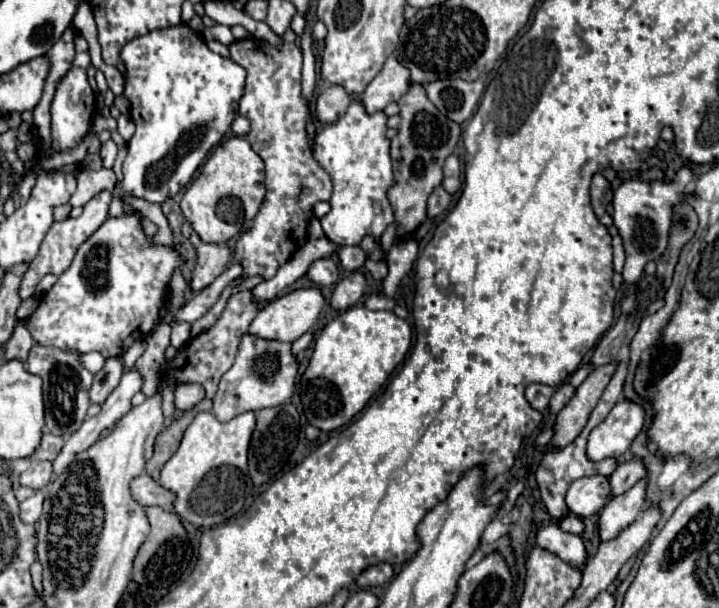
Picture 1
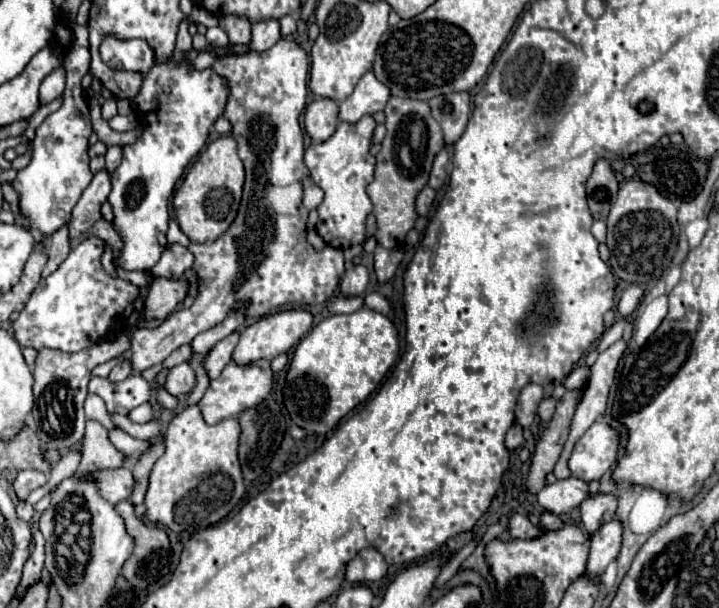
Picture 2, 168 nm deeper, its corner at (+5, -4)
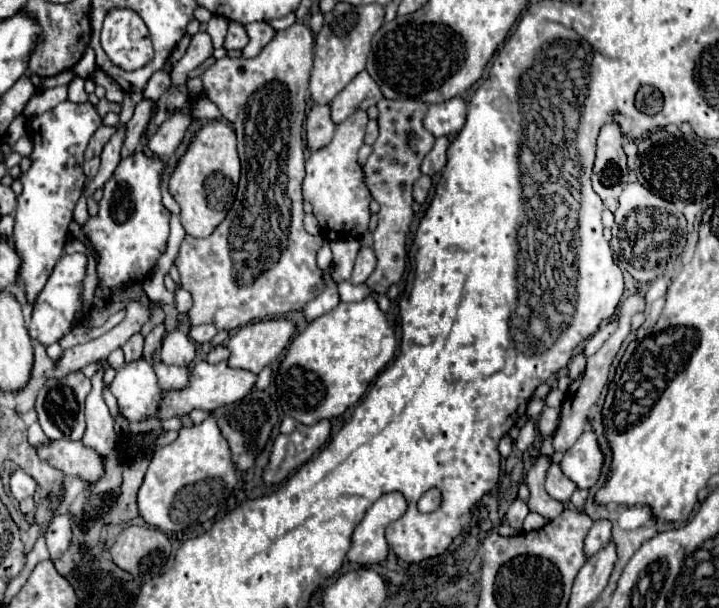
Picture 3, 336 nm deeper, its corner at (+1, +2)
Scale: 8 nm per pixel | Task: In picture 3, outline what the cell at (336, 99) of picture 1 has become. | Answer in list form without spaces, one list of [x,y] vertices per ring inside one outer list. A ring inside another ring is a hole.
[[[313,105],[311,111],[307,113],[305,121],[305,131],[307,131],[307,147],[311,151],[325,147],[335,133],[335,123],[329,113],[329,105]]]

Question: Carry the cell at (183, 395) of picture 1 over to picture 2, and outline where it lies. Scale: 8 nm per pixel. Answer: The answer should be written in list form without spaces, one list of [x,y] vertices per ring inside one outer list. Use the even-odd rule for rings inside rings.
[[[181,363],[177,367],[171,367],[167,373],[167,381],[165,381],[165,389],[171,395],[187,395],[191,393],[191,389],[195,387],[195,371],[191,369],[189,363]]]

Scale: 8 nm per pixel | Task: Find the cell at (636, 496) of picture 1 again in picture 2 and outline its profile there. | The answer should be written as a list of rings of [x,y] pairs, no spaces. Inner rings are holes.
[[[613,519],[605,527],[601,527],[601,531],[597,531],[597,535],[593,535],[589,561],[587,561],[587,567],[585,567],[585,573],[583,573],[585,577],[589,577],[593,581],[601,579],[607,565],[619,555],[621,533],[623,533],[621,523],[617,519]]]

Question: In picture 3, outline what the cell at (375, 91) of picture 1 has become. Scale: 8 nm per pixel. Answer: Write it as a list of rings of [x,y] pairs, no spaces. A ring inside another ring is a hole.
[[[361,71],[333,101],[331,101],[331,117],[335,123],[345,121],[351,117],[357,109],[369,109],[371,105],[377,105],[377,101],[383,99],[381,89],[377,89],[377,83],[369,77],[367,71]]]

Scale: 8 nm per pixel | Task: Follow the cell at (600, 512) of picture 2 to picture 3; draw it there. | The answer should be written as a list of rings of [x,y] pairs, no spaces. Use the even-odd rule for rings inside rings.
[[[609,519],[595,521],[585,537],[585,555],[587,557],[595,555],[609,541],[609,537],[611,537],[611,521]]]

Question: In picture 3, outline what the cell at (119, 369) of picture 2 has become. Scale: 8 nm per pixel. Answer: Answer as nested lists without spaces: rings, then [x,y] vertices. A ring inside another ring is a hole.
[[[135,333],[135,335],[123,345],[125,363],[131,363],[131,361],[141,359],[141,351],[143,351],[143,337],[141,337],[141,333]]]

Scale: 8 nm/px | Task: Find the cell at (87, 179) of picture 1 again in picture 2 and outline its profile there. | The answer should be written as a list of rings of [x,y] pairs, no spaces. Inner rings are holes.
[[[113,145],[113,147],[109,147],[109,151],[107,151],[107,155],[105,155],[105,159],[107,159],[107,171],[109,173],[113,173],[115,169],[117,169],[117,165],[121,163],[121,147],[119,145]]]

